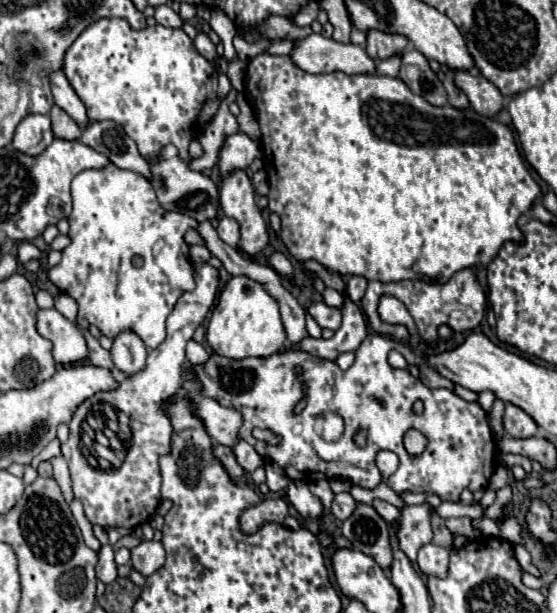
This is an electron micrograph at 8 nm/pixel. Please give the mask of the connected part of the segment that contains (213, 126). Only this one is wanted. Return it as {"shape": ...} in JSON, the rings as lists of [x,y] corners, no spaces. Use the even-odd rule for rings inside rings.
{"shape":[[[223,101],[217,115],[213,117],[213,121],[205,127],[205,131],[201,133],[199,141],[203,145],[203,155],[199,159],[191,159],[189,167],[193,171],[203,171],[203,169],[213,169],[217,159],[219,159],[219,149],[225,141],[225,137],[233,135],[233,133],[241,133],[237,119],[231,115],[231,111],[227,109],[227,103]]]}

